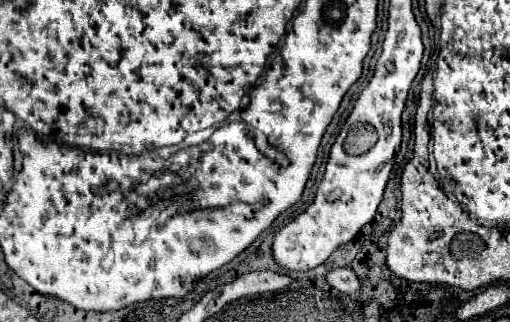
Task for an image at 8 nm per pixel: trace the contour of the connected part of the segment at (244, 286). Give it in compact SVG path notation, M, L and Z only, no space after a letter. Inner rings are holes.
M253 270L237 280L229 282L229 302L237 300L241 296L249 294L261 294L261 292L275 292L283 290L293 282L291 276L281 274L281 272L271 272L271 270Z

